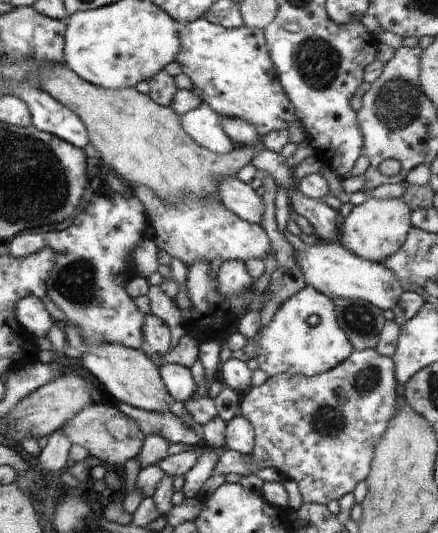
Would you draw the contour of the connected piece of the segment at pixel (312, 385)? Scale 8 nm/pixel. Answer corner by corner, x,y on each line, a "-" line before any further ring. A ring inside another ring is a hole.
364,349
361,351
353,350
351,355
345,361
342,361
338,366
326,371
325,373
316,376
304,375
289,375
277,374
276,376
268,377
267,381
261,386
252,386
247,395
244,396
240,403
241,415
254,427
254,448
248,455
238,455
233,453
225,453
220,455
217,463
214,465
212,475
227,475
228,473
235,473
242,478
244,475
255,474
256,471
264,467
273,467
278,471
285,480
293,480
297,483
299,491
302,495
303,502
322,503
327,506
329,501
333,499
340,500
343,495
353,492
355,486
359,481
363,481
371,471
372,461
374,458
375,444
381,439
381,436
386,432
392,417
396,414
398,409
396,405
395,387
397,387
397,380
394,372
394,361
391,357
379,355
375,349

